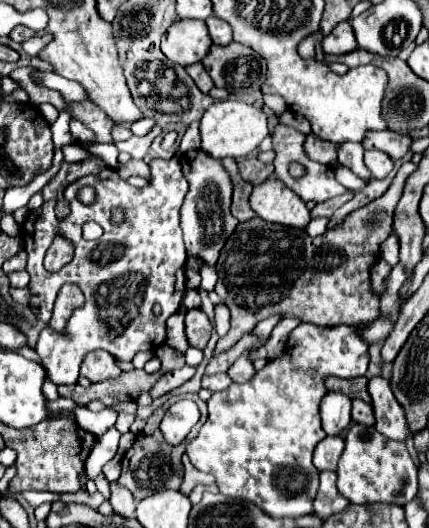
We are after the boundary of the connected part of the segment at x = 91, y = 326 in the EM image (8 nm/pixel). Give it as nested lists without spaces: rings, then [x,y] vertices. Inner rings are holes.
[[[155,158],[151,168],[153,168],[153,174],[151,174],[145,188],[133,188],[123,178],[119,178],[117,170],[113,170],[113,168],[105,168],[97,176],[93,176],[93,174],[83,176],[65,190],[65,200],[71,206],[71,214],[63,222],[57,222],[55,212],[53,212],[55,200],[49,200],[39,210],[31,212],[27,222],[23,224],[23,244],[25,244],[27,256],[29,256],[27,272],[31,276],[31,282],[29,282],[31,302],[29,302],[29,306],[31,306],[33,314],[37,316],[37,320],[41,320],[45,324],[51,320],[53,302],[55,302],[55,296],[57,296],[57,292],[63,284],[77,284],[81,288],[83,296],[85,296],[85,304],[81,308],[75,308],[71,318],[67,320],[65,334],[59,334],[55,330],[53,332],[41,332],[39,340],[35,344],[35,352],[41,358],[41,364],[43,364],[47,378],[56,385],[77,383],[80,365],[85,354],[97,350],[97,348],[107,350],[109,354],[113,354],[121,362],[131,362],[137,352],[155,350],[157,346],[161,346],[165,342],[165,320],[179,308],[179,304],[183,300],[183,294],[185,294],[185,282],[187,282],[185,280],[187,254],[185,254],[181,228],[179,228],[179,208],[181,208],[183,198],[187,194],[187,180],[183,176],[179,158],[169,158],[169,160]],[[85,186],[95,188],[95,202],[93,204],[83,204],[77,198],[79,190],[85,188]],[[115,208],[123,208],[125,216],[127,216],[119,224],[115,224],[111,220],[111,212]],[[89,220],[103,226],[105,234],[99,240],[91,240],[91,242],[83,240],[81,226]],[[57,228],[61,230],[61,234],[65,238],[69,238],[75,244],[75,256],[59,272],[47,272],[45,266],[43,266],[43,256],[45,256]],[[155,306],[161,308],[159,314],[153,312]]]

